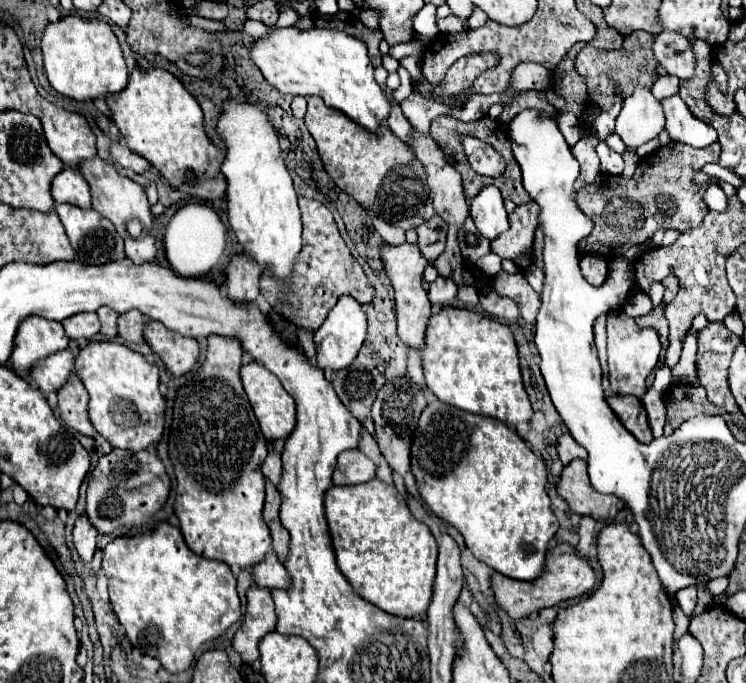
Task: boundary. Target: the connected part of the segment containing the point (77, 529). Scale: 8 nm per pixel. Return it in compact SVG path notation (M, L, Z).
M86 516L78 518L76 520L76 526L74 526L74 546L82 558L84 564L88 564L94 556L94 550L96 550L96 536L98 532L92 530L92 524L88 522Z

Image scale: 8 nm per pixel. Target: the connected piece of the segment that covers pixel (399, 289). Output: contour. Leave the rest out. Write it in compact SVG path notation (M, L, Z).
M404 242L402 246L384 246L382 248L382 260L384 268L392 280L394 286L394 298L396 298L396 318L398 318L398 338L412 350L422 352L424 350L424 336L426 326L430 320L430 300L422 287L424 268L428 266L428 260L422 256L420 248L416 244Z

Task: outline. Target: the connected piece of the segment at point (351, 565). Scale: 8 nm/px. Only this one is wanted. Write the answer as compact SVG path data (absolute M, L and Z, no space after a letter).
M372 478L370 482L356 486L330 486L326 492L324 506L338 566L342 574L348 578L348 582L354 586L354 590L364 600L372 602L388 614L418 620L430 606L436 578L438 546L428 526L424 526L410 514L404 498L398 494L394 486L388 486L378 478Z

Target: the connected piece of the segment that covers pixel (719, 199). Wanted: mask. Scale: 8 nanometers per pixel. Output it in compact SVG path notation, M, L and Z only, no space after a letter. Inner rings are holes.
M710 184L704 192L704 202L708 206L708 210L726 210L726 194L718 184Z

